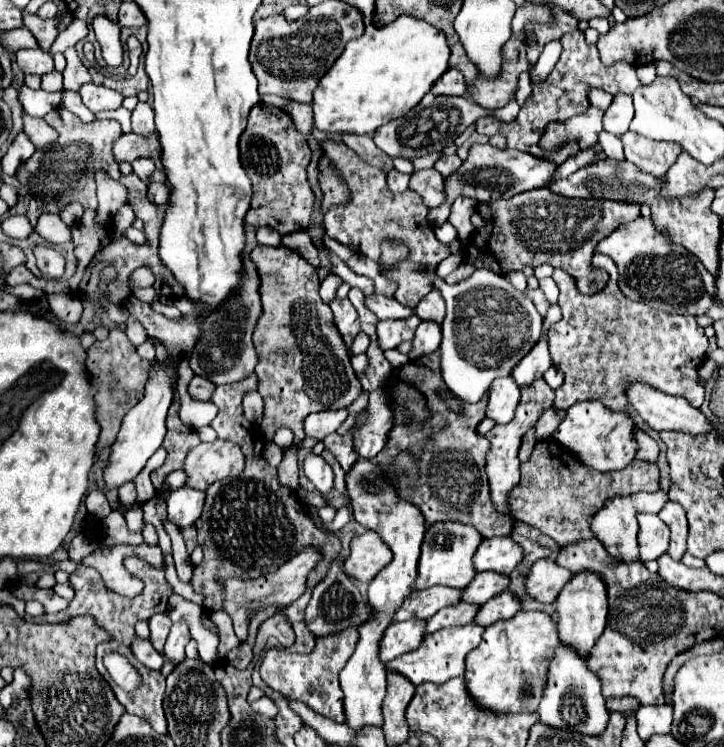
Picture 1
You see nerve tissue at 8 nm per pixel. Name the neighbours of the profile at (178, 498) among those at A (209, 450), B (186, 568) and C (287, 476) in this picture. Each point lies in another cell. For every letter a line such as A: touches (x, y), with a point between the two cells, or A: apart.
A: touches (194, 488)
B: touches (174, 523)
C: apart

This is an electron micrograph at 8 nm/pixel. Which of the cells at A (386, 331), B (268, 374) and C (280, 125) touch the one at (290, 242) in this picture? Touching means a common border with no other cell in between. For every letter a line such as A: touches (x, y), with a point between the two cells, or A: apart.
A: apart
B: touches (300, 254)
C: touches (294, 231)

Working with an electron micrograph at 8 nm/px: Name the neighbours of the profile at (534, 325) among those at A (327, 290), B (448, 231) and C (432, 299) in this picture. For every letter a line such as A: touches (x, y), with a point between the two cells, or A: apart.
A: apart
B: apart
C: touches (444, 302)

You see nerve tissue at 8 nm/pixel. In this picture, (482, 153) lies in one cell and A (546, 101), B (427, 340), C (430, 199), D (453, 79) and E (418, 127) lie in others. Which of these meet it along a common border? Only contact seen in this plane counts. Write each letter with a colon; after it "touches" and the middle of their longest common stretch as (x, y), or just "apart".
A: touches (524, 151)
B: apart
C: touches (444, 199)
D: apart
E: apart

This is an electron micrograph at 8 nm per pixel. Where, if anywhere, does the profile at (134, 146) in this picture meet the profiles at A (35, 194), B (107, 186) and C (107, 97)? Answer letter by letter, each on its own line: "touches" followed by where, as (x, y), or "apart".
A: touches (112, 149)
B: apart
C: apart

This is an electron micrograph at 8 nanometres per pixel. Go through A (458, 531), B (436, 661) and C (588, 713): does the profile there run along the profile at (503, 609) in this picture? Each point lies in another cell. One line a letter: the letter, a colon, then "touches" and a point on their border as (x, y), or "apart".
A: apart
B: touches (478, 624)
C: apart

